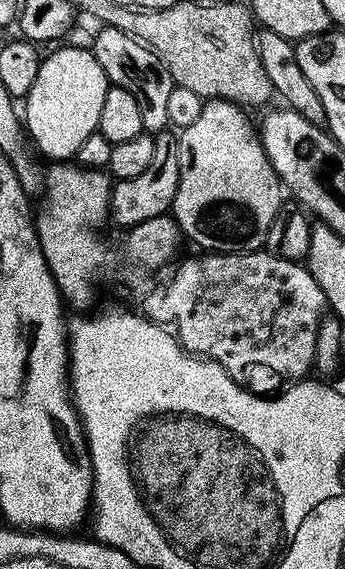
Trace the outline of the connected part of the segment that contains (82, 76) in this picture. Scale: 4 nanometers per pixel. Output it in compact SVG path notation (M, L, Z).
M59 45L57 48L54 48L54 49L59 48L59 50L52 51L50 55L47 53L45 55L45 57L43 57L42 63L40 64L40 72L36 72L36 84L32 84L32 88L26 93L26 97L24 99L24 105L26 105L26 110L25 110L25 106L24 106L24 129L28 135L29 141L32 143L33 149L35 151L37 151L37 153L39 155L41 155L40 153L42 153L43 156L46 158L54 158L54 159L50 159L50 160L73 159L75 157L75 155L77 155L78 149L80 148L80 144L84 144L84 140L88 140L88 136L92 136L93 134L95 134L95 132L98 129L98 125L100 124L100 111L102 111L102 109L104 109L104 96L108 92L108 88L111 86L110 81L108 80L108 76L104 72L104 68L100 68L100 60L96 60L96 56L94 55L93 49L86 47L86 50L85 50L85 48L82 46L62 46L62 47L61 46L62 45Z

